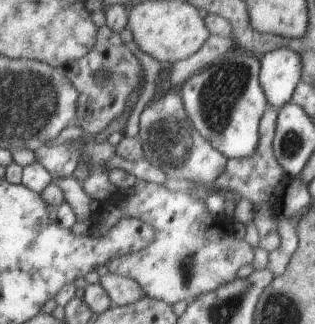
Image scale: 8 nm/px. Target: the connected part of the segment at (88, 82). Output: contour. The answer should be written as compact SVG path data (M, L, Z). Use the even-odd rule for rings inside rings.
M103 25L98 28L96 36L96 44L92 46L92 50L82 56L78 60L70 62L62 70L64 75L71 79L71 82L78 93L77 110L75 115L75 122L88 134L96 135L103 132L110 123L125 113L128 99L133 91L136 89L138 79L142 80L138 84L138 98L141 96L146 78L141 79L142 68L138 65L139 62L128 46L120 39L120 34L112 32L108 26ZM102 70L108 70L110 78L106 80L105 84L100 84L96 80L96 74Z

